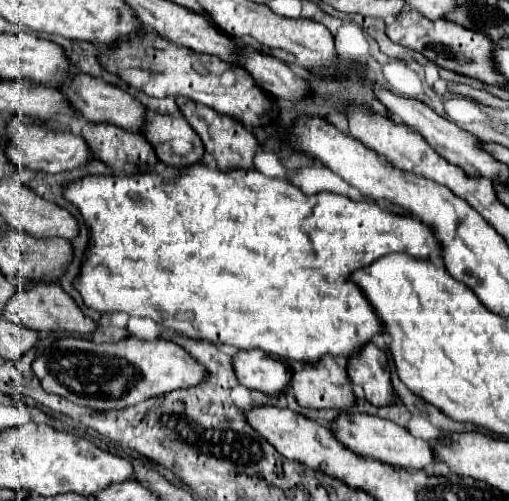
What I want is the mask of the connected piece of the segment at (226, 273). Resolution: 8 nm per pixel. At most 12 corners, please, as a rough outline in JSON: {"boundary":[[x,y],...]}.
{"boundary":[[255,169],[61,193],[89,309],[315,363],[383,325],[351,281],[441,247]]}

